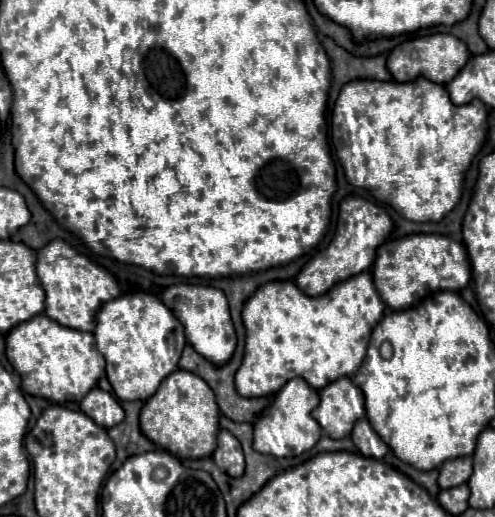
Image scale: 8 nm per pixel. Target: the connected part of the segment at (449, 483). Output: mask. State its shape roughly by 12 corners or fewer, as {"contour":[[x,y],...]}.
{"contour":[[470,456],[440,466],[440,488],[460,486],[472,474]]}

